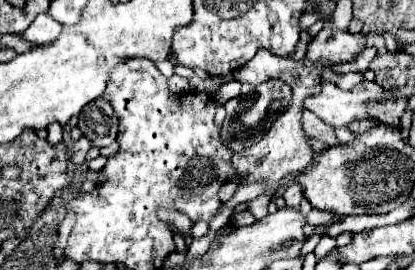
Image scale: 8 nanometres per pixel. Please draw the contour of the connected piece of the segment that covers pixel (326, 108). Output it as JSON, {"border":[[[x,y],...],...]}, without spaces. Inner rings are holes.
{"border":[[[325,81],[323,91],[319,95],[305,99],[305,107],[317,113],[319,119],[333,127],[347,127],[353,121],[369,119],[367,103],[369,101],[381,103],[387,99],[387,95],[393,99],[393,91],[385,91],[371,81],[363,81],[349,91],[343,91],[333,83]]]}

